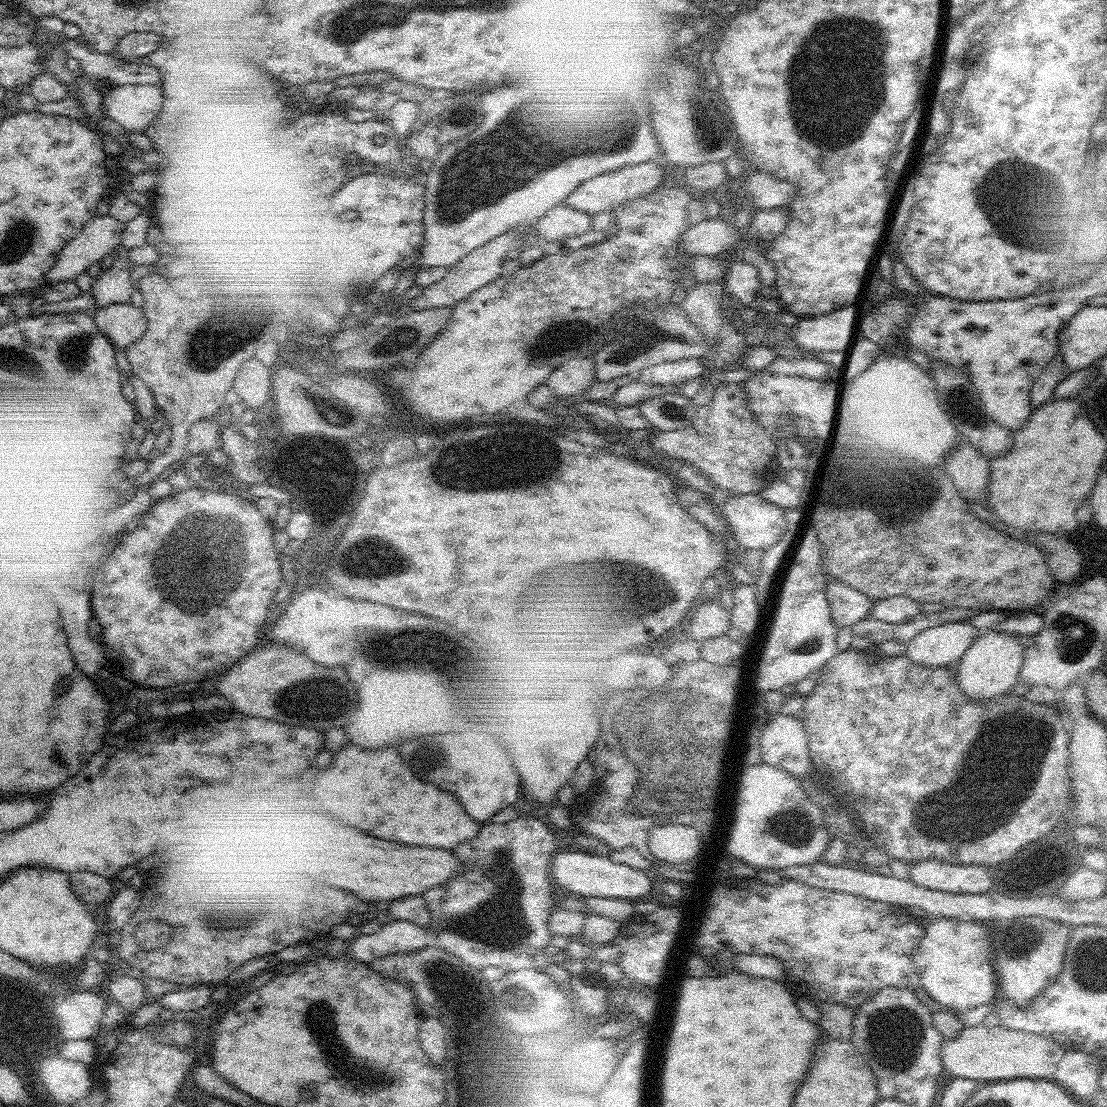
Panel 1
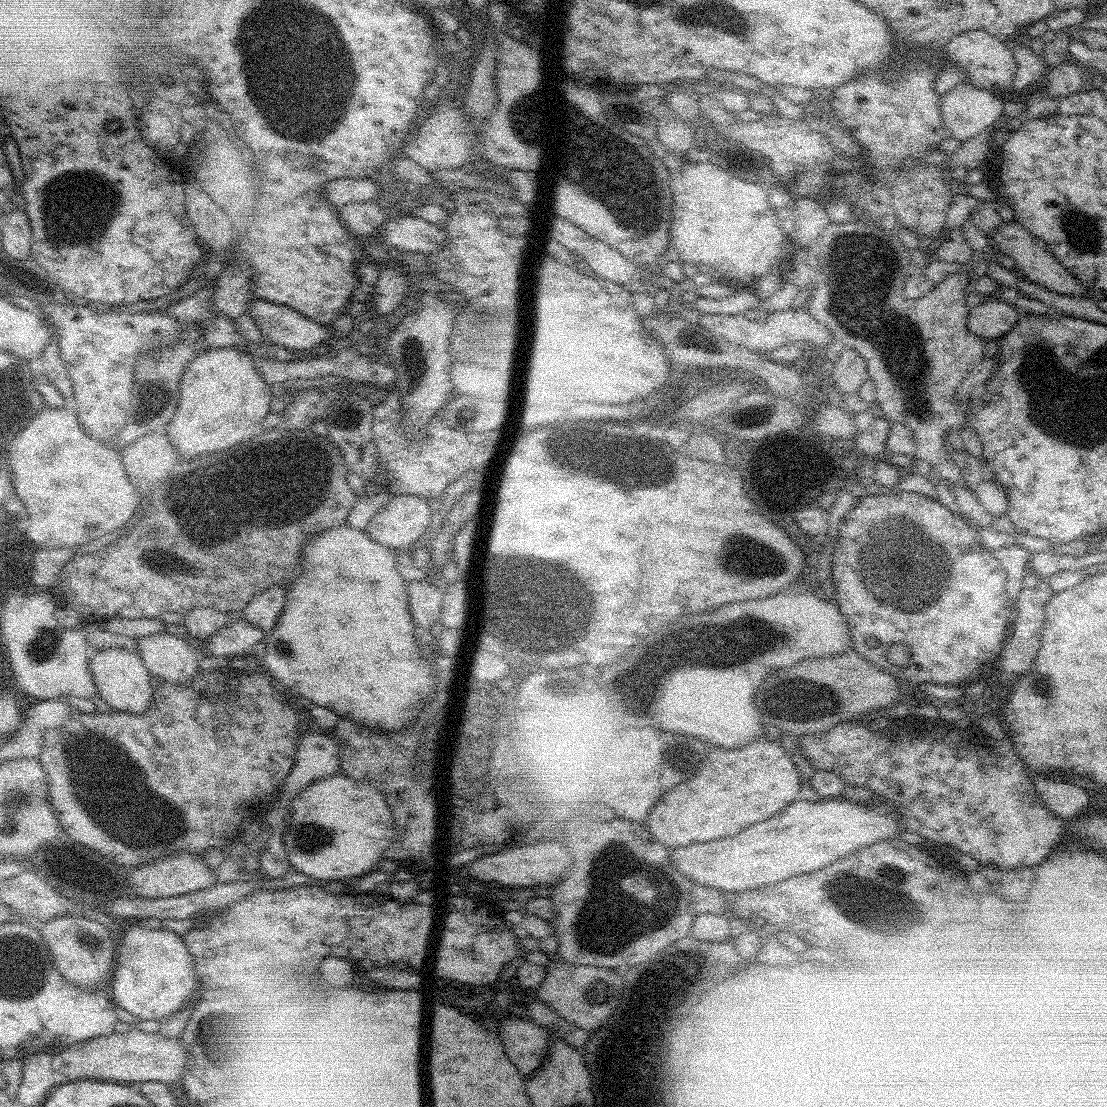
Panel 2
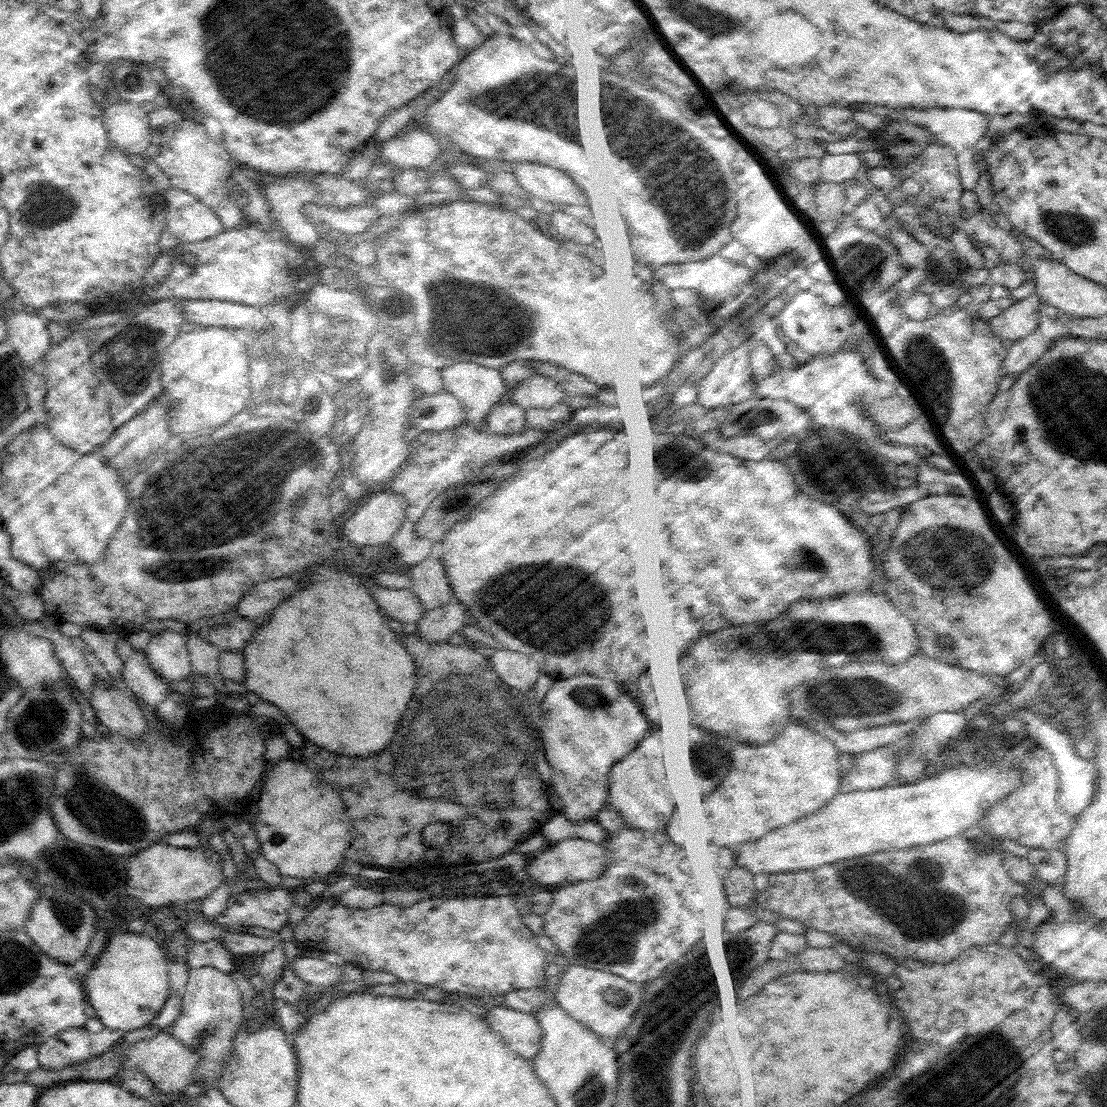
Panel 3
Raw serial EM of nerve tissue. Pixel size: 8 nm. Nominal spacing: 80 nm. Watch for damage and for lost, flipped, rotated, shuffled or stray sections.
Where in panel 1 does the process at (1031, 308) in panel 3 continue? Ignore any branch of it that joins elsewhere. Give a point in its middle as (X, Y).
(123, 324)

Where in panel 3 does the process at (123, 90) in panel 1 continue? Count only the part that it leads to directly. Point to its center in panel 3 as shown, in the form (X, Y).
(963, 129)

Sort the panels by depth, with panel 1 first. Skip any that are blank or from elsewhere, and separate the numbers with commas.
1, 2, 3

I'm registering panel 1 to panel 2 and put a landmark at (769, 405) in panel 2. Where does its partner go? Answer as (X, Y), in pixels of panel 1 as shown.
(328, 408)

